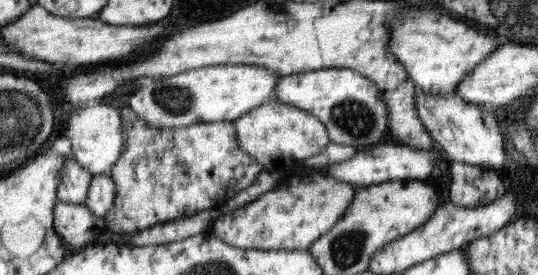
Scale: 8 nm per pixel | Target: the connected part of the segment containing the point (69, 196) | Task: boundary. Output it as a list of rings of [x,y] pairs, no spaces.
[[[67,160],[61,172],[59,200],[66,204],[87,203],[94,174],[74,160]]]

